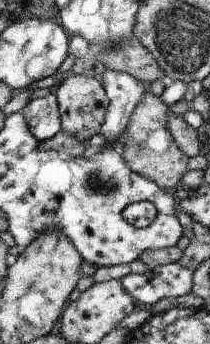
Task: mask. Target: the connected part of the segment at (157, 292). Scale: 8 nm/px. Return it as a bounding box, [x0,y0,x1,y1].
[120,262,193,305]

